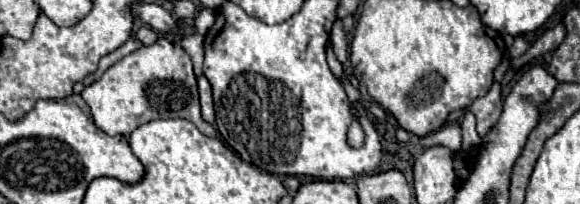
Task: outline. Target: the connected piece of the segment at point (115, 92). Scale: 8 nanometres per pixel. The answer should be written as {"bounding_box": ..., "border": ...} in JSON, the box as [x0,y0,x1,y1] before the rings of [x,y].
{"bounding_box":[82,38,218,138],"border":[[[160,38],[158,42],[124,56],[96,82],[88,84],[82,92],[82,98],[92,110],[94,124],[110,136],[130,136],[138,126],[158,118],[186,118],[194,122],[202,134],[210,138],[218,136],[218,130],[200,116],[198,84],[192,72],[190,56],[166,38]]]}

